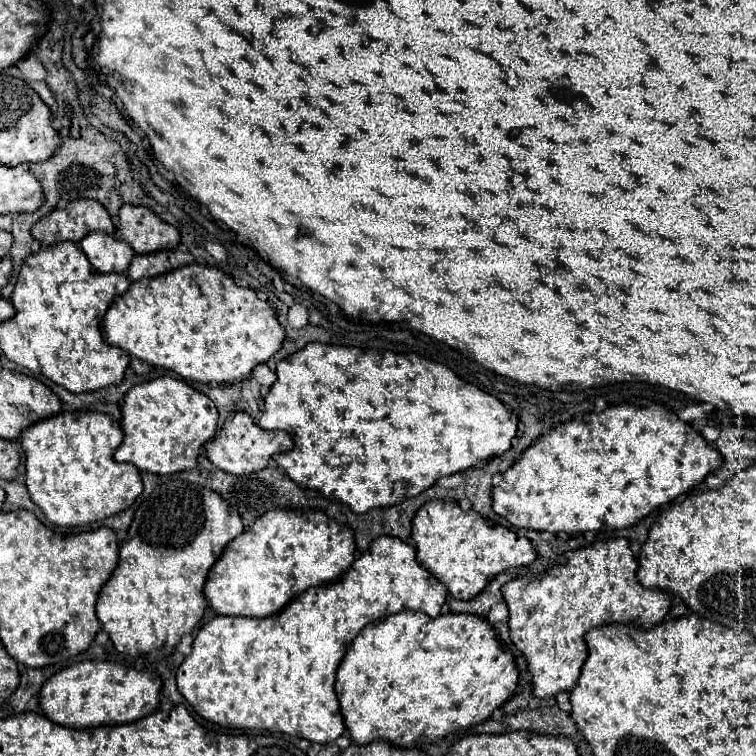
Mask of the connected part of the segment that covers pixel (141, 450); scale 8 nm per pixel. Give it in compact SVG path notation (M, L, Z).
M161 376L133 386L121 406L123 444L115 452L117 462L135 464L141 472L175 474L197 466L199 450L215 436L217 408L213 400L179 378Z

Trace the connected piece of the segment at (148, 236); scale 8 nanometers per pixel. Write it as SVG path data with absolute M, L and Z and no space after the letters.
M123 204L119 210L119 226L115 236L127 244L137 254L149 254L157 250L171 250L179 244L179 230L163 222L155 212L143 206Z

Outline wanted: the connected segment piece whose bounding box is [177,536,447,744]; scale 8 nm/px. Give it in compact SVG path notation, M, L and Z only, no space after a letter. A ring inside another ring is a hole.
M379 536L339 580L309 588L279 614L271 618L215 616L207 622L195 636L191 654L177 670L179 692L199 716L223 728L283 732L317 744L335 742L345 732L333 688L335 672L357 634L367 624L401 610L419 610L435 618L445 598L447 588L417 562L413 546L393 536Z

